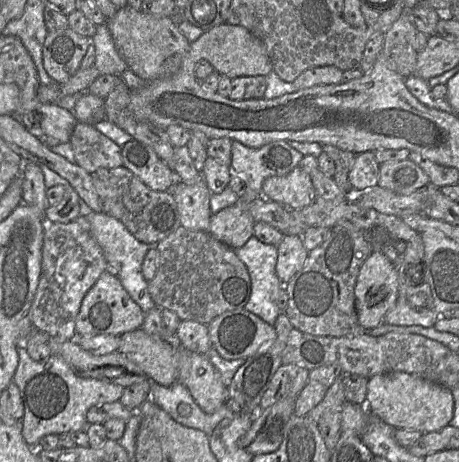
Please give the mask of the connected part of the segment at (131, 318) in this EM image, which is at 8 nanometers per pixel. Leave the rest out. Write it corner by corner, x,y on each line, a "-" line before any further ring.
104,271
84,296
76,317
76,336
107,334
120,336
141,328
145,313
122,286
118,276

